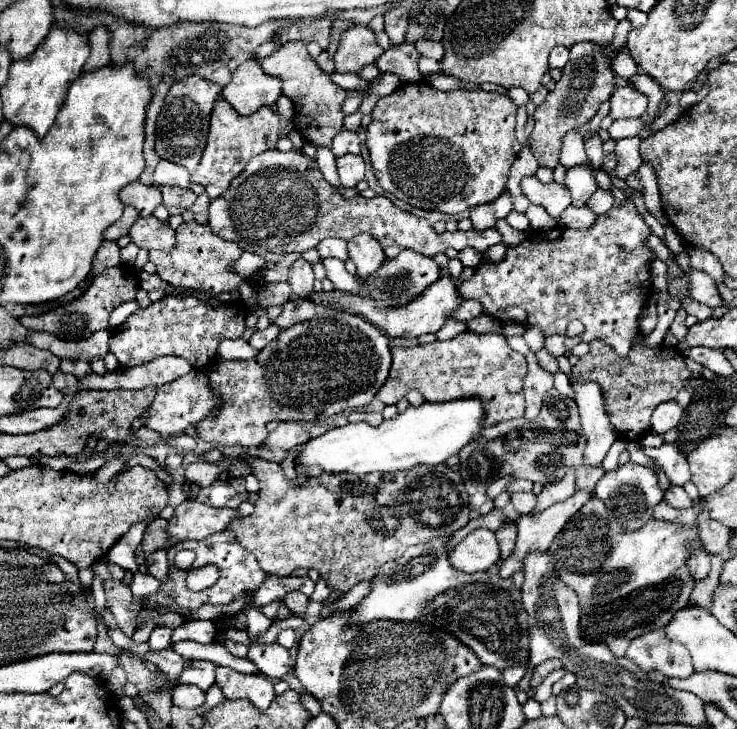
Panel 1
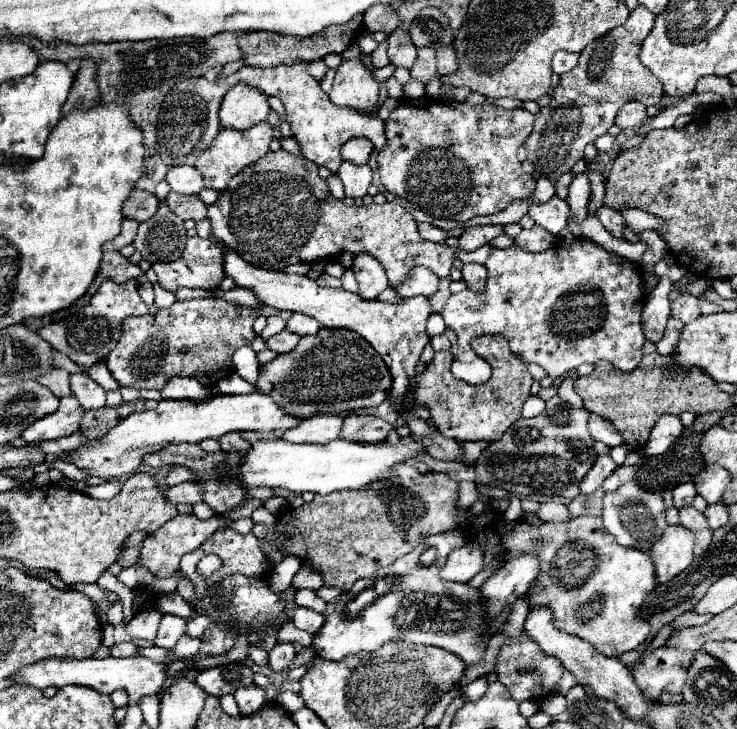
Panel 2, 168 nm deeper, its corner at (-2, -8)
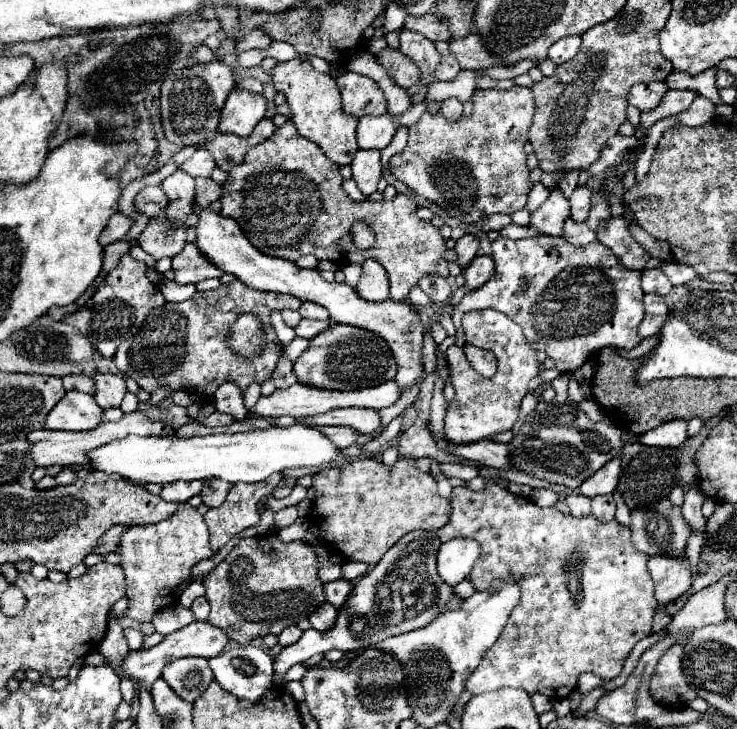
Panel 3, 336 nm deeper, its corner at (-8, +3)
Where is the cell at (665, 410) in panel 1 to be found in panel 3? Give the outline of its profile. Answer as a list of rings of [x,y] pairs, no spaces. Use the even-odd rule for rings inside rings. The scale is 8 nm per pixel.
[[[672,420],[672,422],[664,422],[660,426],[656,426],[654,430],[638,436],[640,444],[646,446],[668,446],[668,448],[678,448],[686,442],[686,426],[688,422],[682,420]]]

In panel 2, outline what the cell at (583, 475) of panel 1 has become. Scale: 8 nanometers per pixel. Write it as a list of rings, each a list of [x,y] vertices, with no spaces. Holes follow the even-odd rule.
[[[596,489],[592,495],[578,495],[576,499],[572,499],[568,503],[568,511],[570,517],[578,517],[578,515],[602,515],[602,497],[604,497],[604,489]]]

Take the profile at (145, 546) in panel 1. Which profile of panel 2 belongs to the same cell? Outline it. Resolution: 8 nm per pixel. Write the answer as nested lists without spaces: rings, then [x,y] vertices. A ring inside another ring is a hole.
[[[134,533],[134,537],[130,537],[126,541],[126,547],[122,549],[122,557],[118,559],[118,563],[122,567],[132,567],[132,565],[138,565],[138,559],[140,559],[140,549],[142,549],[142,543],[144,539],[148,537],[148,533]]]

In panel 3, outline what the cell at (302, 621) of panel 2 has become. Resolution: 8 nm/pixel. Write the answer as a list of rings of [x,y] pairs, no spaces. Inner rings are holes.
[[[326,602],[326,604],[324,604],[322,608],[318,608],[308,620],[310,620],[310,624],[312,624],[314,630],[326,632],[326,630],[330,630],[330,628],[336,624],[336,616],[338,616],[338,610],[332,608],[332,604]]]

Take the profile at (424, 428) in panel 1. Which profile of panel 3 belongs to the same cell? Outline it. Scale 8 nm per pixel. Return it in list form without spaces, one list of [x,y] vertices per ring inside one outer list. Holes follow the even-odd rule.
[[[294,424],[290,428],[272,426],[268,430],[254,430],[242,434],[212,434],[178,438],[168,436],[128,436],[86,454],[88,466],[98,472],[118,474],[138,484],[172,484],[178,480],[208,480],[218,478],[234,482],[262,482],[274,472],[286,472],[302,466],[322,466],[344,458],[338,448],[316,428]]]

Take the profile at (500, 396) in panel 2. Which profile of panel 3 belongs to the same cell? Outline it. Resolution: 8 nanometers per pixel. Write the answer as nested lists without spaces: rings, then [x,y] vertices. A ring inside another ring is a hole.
[[[468,312],[462,318],[462,328],[470,344],[492,350],[498,358],[498,372],[492,378],[484,378],[466,362],[464,352],[458,346],[450,346],[446,352],[446,360],[450,366],[450,382],[456,390],[456,398],[446,410],[446,438],[454,444],[472,444],[512,430],[514,422],[518,420],[520,400],[526,396],[528,382],[538,374],[538,362],[536,350],[524,340],[522,328],[502,312]]]

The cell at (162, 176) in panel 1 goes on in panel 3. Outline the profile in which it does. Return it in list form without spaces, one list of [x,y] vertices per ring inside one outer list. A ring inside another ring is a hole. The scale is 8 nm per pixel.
[[[198,148],[194,156],[188,158],[180,168],[188,172],[190,176],[198,178],[198,176],[210,176],[212,170],[216,168],[216,162],[214,162],[214,156],[206,148]]]

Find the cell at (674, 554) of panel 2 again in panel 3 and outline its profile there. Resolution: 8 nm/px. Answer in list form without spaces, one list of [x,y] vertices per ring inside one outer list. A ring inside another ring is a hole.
[[[650,556],[648,572],[656,584],[656,600],[660,604],[672,602],[692,586],[690,562],[670,556]]]

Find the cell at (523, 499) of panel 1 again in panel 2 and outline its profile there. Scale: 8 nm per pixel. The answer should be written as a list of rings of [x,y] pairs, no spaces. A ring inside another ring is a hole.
[[[548,501],[548,503],[542,503],[540,509],[534,513],[542,523],[556,523],[556,521],[566,521],[570,515],[568,515],[568,509],[564,503],[558,503],[558,501]]]

